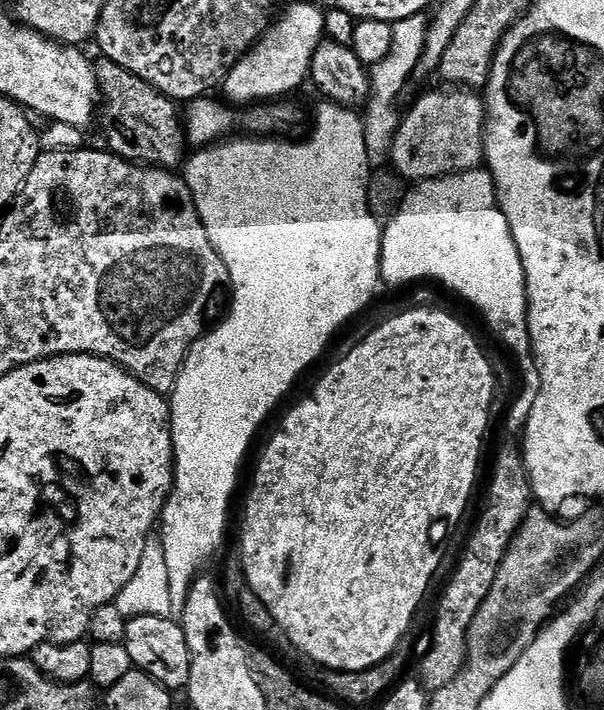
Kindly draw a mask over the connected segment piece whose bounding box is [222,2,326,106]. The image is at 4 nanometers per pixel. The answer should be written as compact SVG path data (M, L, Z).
M319 3L292 4L281 11L260 41L241 58L224 79L222 92L225 92L231 103L255 106L261 102L276 102L288 98L309 79L312 71L312 59L318 46L324 43L325 9Z

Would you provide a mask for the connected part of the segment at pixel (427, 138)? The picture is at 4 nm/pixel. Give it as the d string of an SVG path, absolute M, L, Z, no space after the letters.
M448 90L452 92L428 92L412 109L403 113L400 128L394 138L391 167L408 182L437 180L439 176L453 176L455 172L471 172L485 163L484 129L486 104L472 90Z

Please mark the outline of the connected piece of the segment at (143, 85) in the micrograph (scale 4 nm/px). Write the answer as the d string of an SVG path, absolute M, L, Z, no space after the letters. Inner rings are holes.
M101 59L99 63L95 69L103 104L102 120L104 116L104 128L108 131L107 147L133 164L165 170L179 169L179 164L181 167L185 163L184 151L189 151L190 145L181 113L180 116L176 113L174 101L113 60Z

